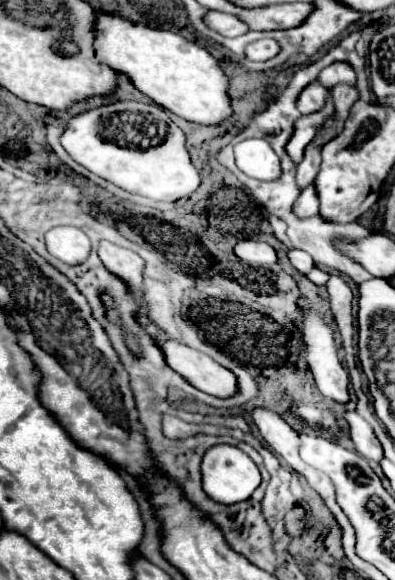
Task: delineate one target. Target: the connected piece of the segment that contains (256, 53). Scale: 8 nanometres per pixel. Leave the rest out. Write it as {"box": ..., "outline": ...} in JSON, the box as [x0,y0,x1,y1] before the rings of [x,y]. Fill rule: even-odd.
{"box":[245,39,279,61],"outline":[[[261,39],[261,41],[255,41],[247,47],[245,51],[245,57],[251,59],[251,61],[267,61],[267,59],[273,59],[277,53],[279,53],[279,43],[273,41],[273,39]]]}

